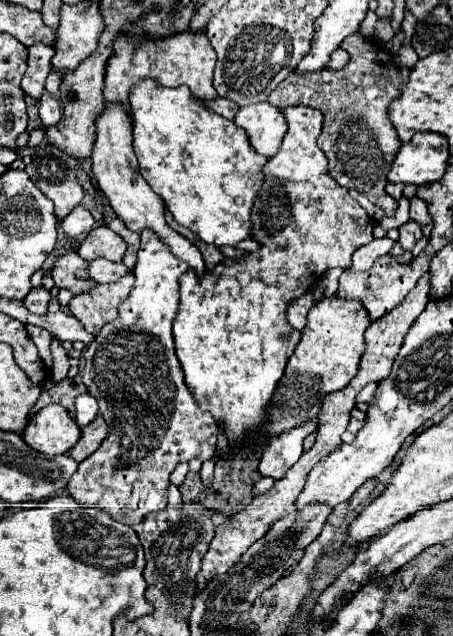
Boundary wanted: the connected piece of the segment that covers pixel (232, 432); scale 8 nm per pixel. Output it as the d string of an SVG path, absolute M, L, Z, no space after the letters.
M290 106L284 108L282 114L288 122L288 132L284 134L276 156L264 166L264 182L252 206L252 238L260 248L256 252L246 252L238 260L226 258L212 272L206 270L202 276L196 276L192 268L182 274L180 306L172 322L176 354L186 374L186 384L200 400L200 408L210 412L216 422L226 424L226 434L232 440L242 438L246 430L256 428L262 422L276 384L284 374L286 362L300 340L300 332L286 320L288 304L306 294L326 270L350 268L354 250L372 240L370 216L354 198L350 198L346 188L330 178L326 168L328 160L316 146L316 138L322 130L322 112L308 106Z

